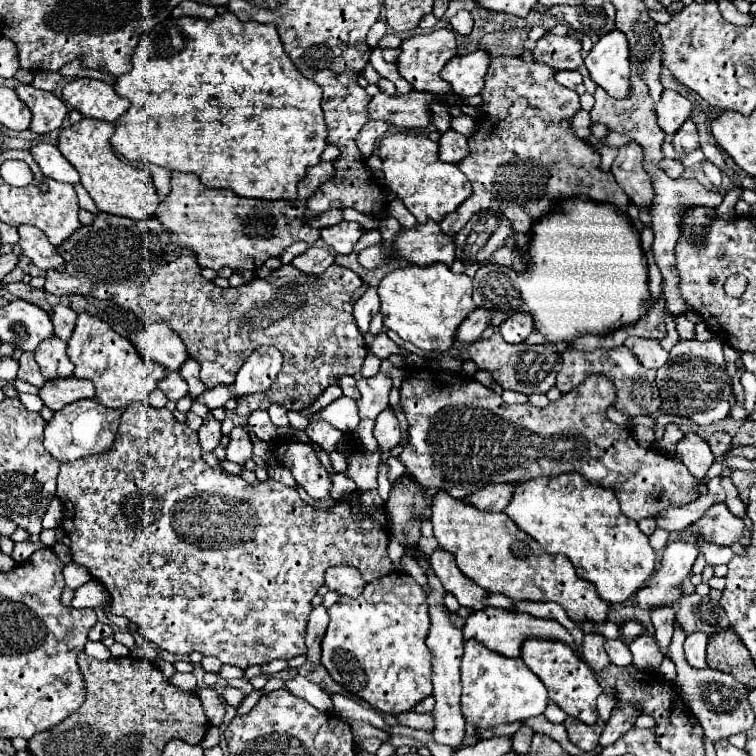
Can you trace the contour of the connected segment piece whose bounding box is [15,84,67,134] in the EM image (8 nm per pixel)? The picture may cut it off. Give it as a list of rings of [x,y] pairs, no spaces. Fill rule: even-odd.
[[[19,84],[15,88],[19,98],[25,102],[25,106],[31,110],[33,120],[29,130],[37,134],[49,134],[57,128],[61,128],[65,116],[67,116],[67,106],[53,94],[53,92],[43,92],[33,88],[31,84]]]

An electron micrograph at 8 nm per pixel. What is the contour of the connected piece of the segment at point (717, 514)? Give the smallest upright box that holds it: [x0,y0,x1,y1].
[691,504,745,546]

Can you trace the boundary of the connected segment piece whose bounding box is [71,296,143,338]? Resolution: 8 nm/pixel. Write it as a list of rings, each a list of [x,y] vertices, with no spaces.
[[[71,296],[71,308],[81,314],[87,312],[91,316],[103,318],[105,322],[109,322],[109,326],[113,330],[117,330],[117,334],[121,334],[123,338],[131,338],[131,334],[135,330],[141,330],[143,324],[137,318],[137,314],[133,310],[125,310],[121,306],[117,306],[115,302],[107,302],[107,300],[97,300],[97,298],[87,298],[87,296]]]

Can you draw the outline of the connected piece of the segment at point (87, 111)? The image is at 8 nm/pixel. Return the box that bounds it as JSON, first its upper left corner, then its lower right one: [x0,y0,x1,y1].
[63,78,129,122]

